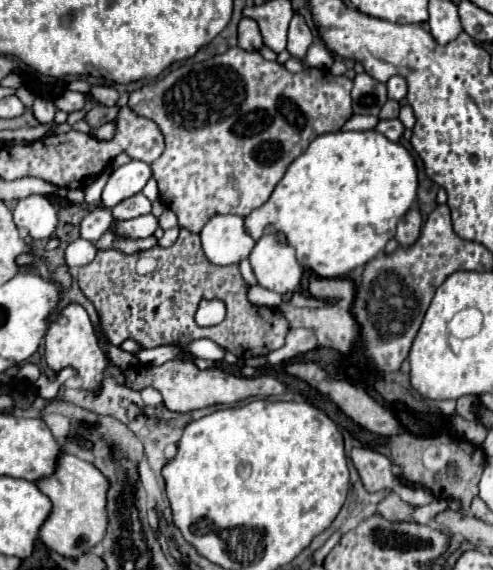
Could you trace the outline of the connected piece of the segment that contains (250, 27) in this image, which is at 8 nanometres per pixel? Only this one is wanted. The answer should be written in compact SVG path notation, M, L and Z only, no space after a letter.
M242 17L240 25L238 25L238 47L246 49L246 51L254 51L254 49L260 51L264 47L260 29L252 19Z

